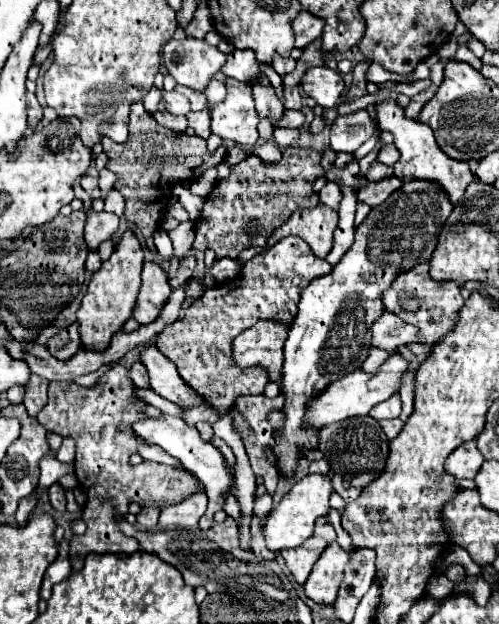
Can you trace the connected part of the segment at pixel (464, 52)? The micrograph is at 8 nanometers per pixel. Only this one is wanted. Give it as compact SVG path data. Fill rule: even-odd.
M466 31L464 35L458 37L458 50L455 55L457 61L464 61L477 70L480 70L482 67L482 61L480 58L477 58L472 51L468 48L468 41L472 39L472 33Z

